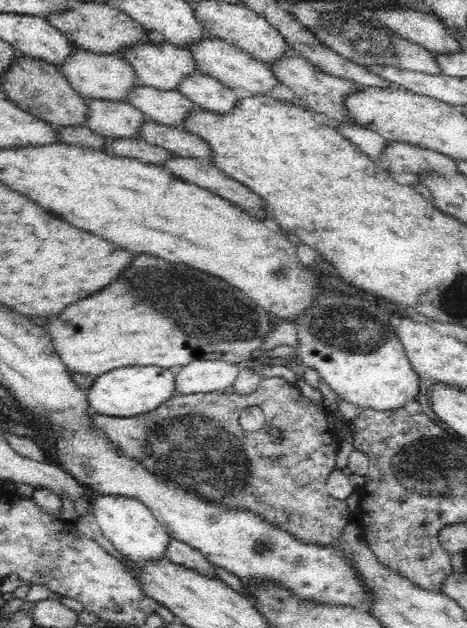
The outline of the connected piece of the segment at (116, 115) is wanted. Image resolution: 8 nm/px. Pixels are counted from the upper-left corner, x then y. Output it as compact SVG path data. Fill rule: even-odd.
M89 99L87 127L100 136L139 138L140 125L150 121L143 113L124 101Z

